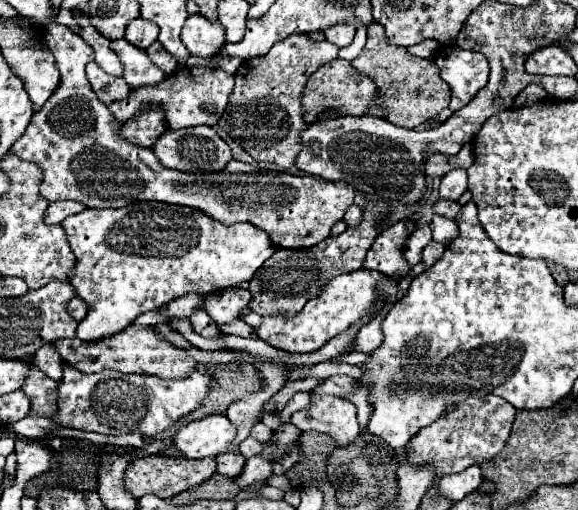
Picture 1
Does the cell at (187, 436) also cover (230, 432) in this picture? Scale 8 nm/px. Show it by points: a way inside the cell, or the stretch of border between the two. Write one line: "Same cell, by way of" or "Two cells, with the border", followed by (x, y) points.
Same cell, by way of (209, 435)

